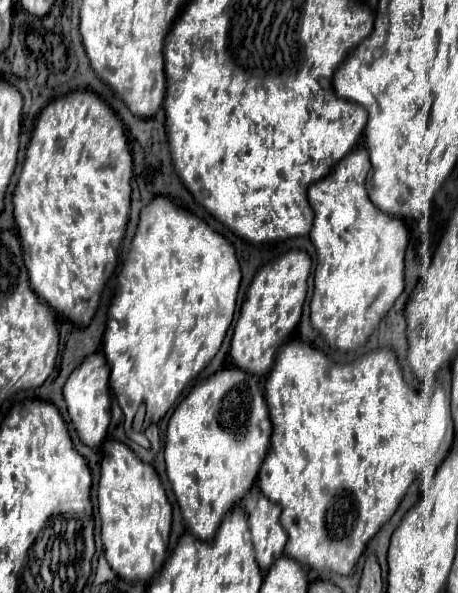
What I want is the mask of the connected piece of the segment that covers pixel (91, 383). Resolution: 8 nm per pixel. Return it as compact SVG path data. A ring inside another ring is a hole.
M94 352L88 358L84 358L84 362L68 376L66 386L64 386L64 400L68 406L68 414L70 420L80 436L80 440L98 450L102 440L106 438L108 432L108 424L110 424L110 366L106 364L106 356L102 356L102 352Z

